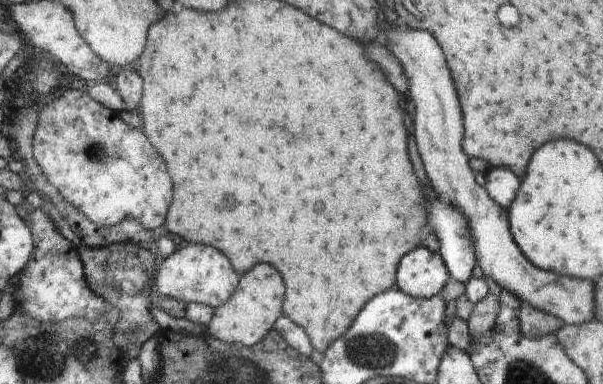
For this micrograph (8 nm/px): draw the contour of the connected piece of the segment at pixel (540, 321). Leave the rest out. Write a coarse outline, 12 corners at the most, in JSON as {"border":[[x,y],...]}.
{"border":[[521,301],[522,331],[530,339],[556,333],[566,323]]}

